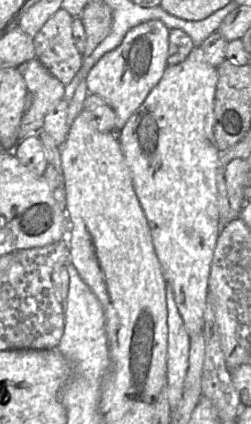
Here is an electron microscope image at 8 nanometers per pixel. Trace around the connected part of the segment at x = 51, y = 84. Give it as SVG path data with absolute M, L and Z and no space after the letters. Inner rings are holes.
M37 58L27 62L23 78L31 94L31 104L21 118L19 140L29 135L36 135L36 132L43 127L48 111L62 100L65 94L65 85Z

